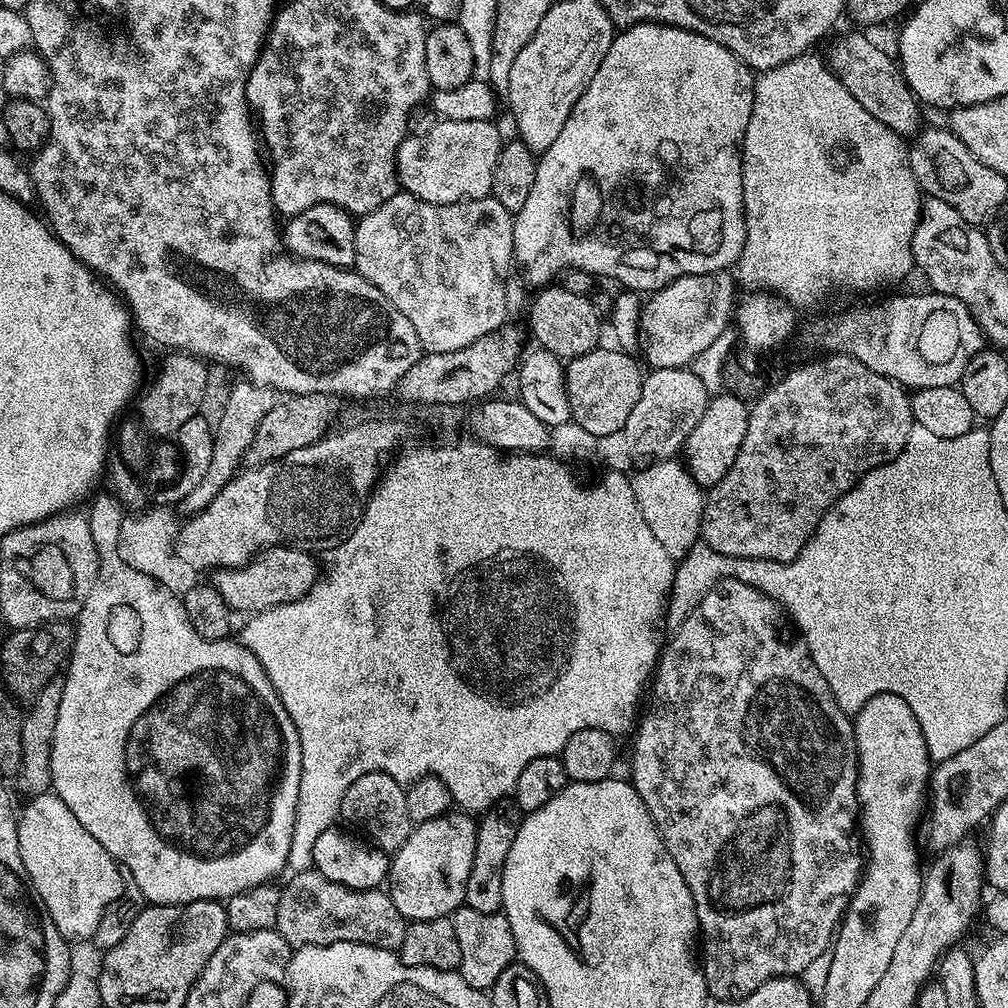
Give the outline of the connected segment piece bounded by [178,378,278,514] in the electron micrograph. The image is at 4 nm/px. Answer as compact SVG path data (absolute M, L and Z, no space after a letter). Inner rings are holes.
M247 378L241 379L241 384L232 388L232 393L224 400L224 409L220 412L220 421L214 424L212 436L212 453L210 454L210 466L205 470L204 476L194 487L189 488L186 495L179 497L178 504L184 514L203 512L214 502L214 498L224 489L232 477L237 475L238 469L244 464L244 455L254 438L254 430L258 430L258 422L266 418L270 406L274 406L278 396L270 388L263 388L252 383Z

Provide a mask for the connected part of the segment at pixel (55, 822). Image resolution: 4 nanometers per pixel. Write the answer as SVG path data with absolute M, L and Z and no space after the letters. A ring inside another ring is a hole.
M46 791L40 796L33 796L27 801L28 804L24 808L24 813L19 813L16 821L16 829L18 830L18 850L22 854L22 866L26 866L26 874L30 881L30 887L40 901L46 906L46 910L50 914L50 918L54 918L54 926L58 926L58 930L64 935L64 939L69 942L75 940L91 941L98 930L98 922L102 922L109 908L125 895L124 880L126 884L126 876L122 871L116 859L106 850L106 846L102 846L102 842L98 842L98 838L94 838L94 834L90 834L90 830L86 830L86 826L82 826L82 822L78 822L78 818L74 818L74 813L70 811L70 806L66 806L66 802L62 802L62 798L58 798L51 791Z

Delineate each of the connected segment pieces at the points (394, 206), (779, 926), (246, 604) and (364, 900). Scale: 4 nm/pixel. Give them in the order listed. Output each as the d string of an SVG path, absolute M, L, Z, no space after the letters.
M400 190L397 191L394 198L390 198L390 202L382 202L382 206L378 206L378 210L359 217L356 226L356 237L354 238L354 250L356 251L354 268L362 278L366 278L368 282L373 283L410 320L424 352L462 350L463 347L470 346L472 342L478 341L478 338L482 338L483 335L498 330L509 319L508 271L514 268L512 254L512 243L514 242L513 219L513 213L508 212L506 206L502 206L502 202L498 202L491 194L477 200L463 200L453 204L431 204L430 202L422 202L408 192Z
M717 580L715 586L702 598L702 602L698 602L698 606L694 606L694 610L688 613L687 618L682 622L682 626L678 626L678 630L667 637L660 653L660 659L656 661L655 673L650 681L652 701L649 702L648 709L646 709L647 704L643 709L642 715L638 720L638 727L634 732L636 745L632 748L632 776L630 775L630 783L636 787L638 798L642 798L646 810L650 810L650 818L654 818L662 842L666 846L666 850L670 850L670 858L674 858L674 866L678 866L678 870L682 870L682 878L686 878L686 886L690 886L690 894L694 898L694 906L696 907L696 922L699 931L702 933L704 981L708 987L709 997L713 1001L740 1000L743 996L749 996L751 992L758 990L758 986L762 986L771 980L776 980L779 976L799 977L806 970L806 966L813 962L814 958L817 958L818 955L830 948L840 927L840 922L844 919L844 911L848 909L848 904L851 902L853 894L856 893L856 885L860 883L862 875L862 852L861 849L860 852L856 849L856 840L858 844L856 783L860 773L860 763L856 753L856 729L849 713L842 711L838 706L838 702L834 702L834 698L830 694L830 686L826 686L826 678L822 678L822 674L818 674L818 666L814 666L814 662L809 658L808 649L804 647L803 643L796 642L796 644L791 644L790 641L783 640L780 637L779 615L781 616L781 613L778 611L776 601L760 591L759 588L737 580Z
M286 546L264 548L240 568L215 569L211 573L210 583L218 590L218 594L222 594L222 598L226 598L233 613L265 612L274 606L301 600L316 585L322 572L321 565L319 563L316 565L316 560L317 557L313 553L303 552L297 548Z
M315 870L298 872L289 877L288 885L280 888L275 931L280 932L294 950L334 942L358 942L393 950L402 946L406 921L402 914L398 914L398 906L394 906L387 891L338 886Z

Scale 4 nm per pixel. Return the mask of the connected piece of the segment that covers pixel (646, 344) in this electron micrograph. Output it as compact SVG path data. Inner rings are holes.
M731 271L707 272L706 274L694 274L693 276L683 276L674 282L670 282L665 288L658 288L651 293L643 301L642 311L640 314L640 327L642 329L642 356L648 359L647 367L654 368L686 368L691 365L694 358L698 358L698 354L702 354L702 350L706 350L706 346L710 346L710 342L714 342L714 338L718 338L723 332L729 331L730 321L734 316L734 309L738 303L738 295L736 296L736 288L738 289L738 281Z

